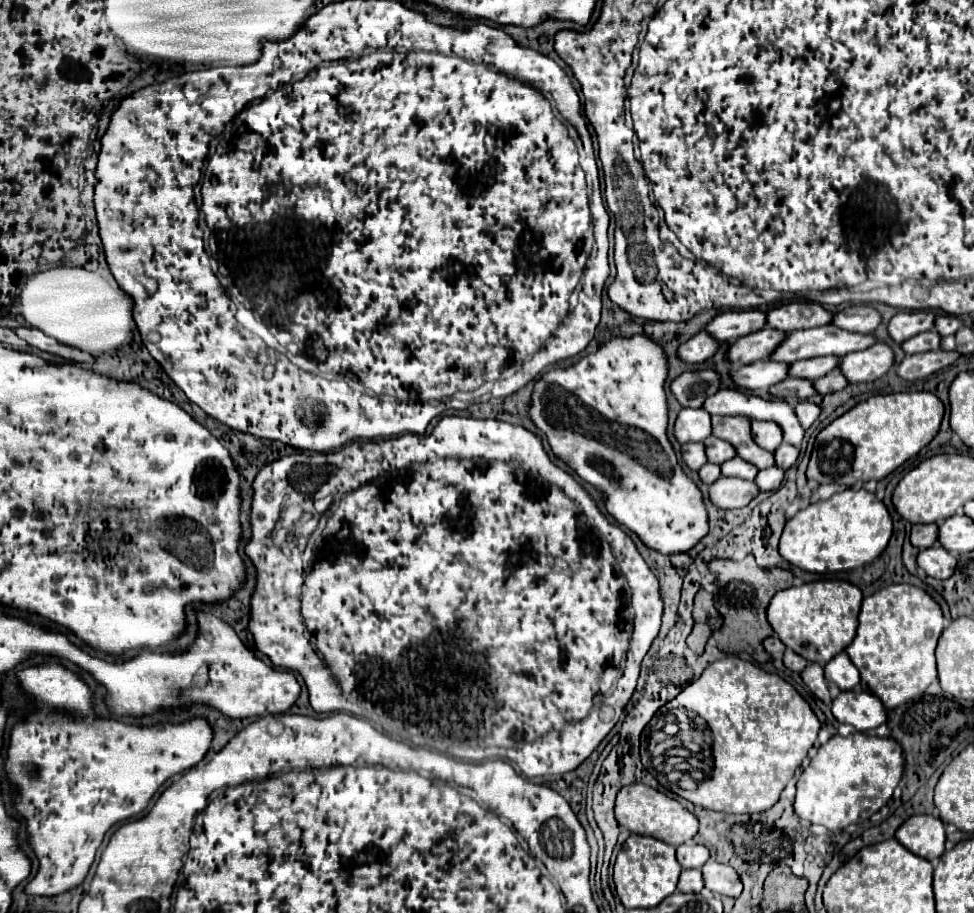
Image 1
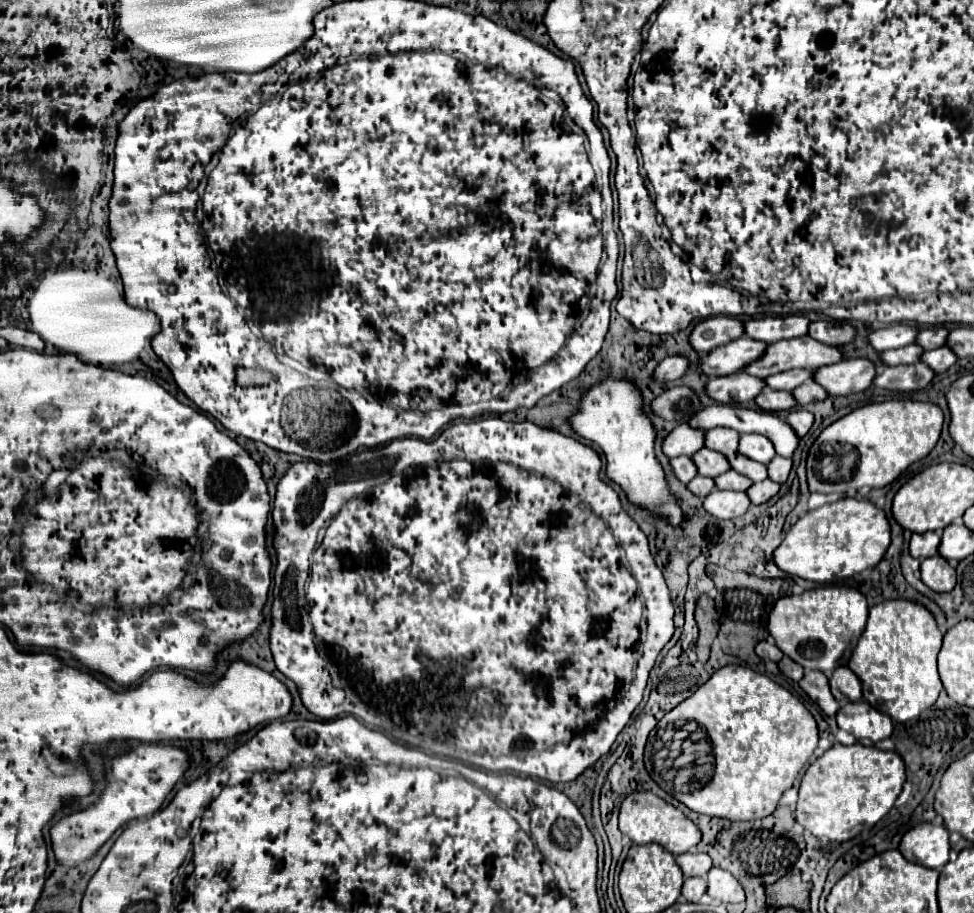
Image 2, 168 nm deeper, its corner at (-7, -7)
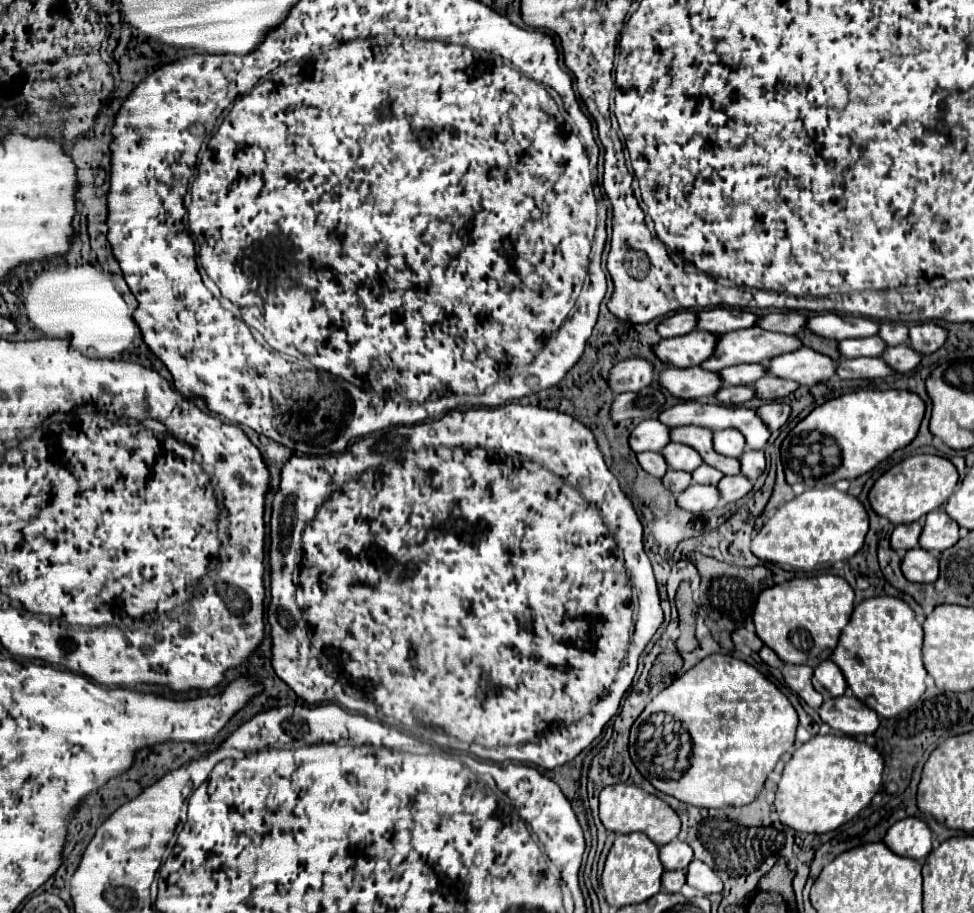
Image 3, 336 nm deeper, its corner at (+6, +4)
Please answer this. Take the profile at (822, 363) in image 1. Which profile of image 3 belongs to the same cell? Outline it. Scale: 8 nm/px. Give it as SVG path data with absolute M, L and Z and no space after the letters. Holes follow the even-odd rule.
M740 364L740 366L720 370L718 376L724 382L724 386L730 386L730 384L746 384L746 386L750 386L754 380L764 376L764 366L762 364Z

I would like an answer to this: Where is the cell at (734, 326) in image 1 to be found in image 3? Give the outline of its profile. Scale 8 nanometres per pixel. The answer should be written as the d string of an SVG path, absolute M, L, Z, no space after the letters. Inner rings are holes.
M678 312L662 320L656 328L656 332L662 338L674 338L674 336L684 336L696 328L696 314L694 312Z

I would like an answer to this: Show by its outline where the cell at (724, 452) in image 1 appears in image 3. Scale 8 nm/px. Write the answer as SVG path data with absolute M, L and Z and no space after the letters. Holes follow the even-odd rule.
M670 442L666 444L660 454L664 456L666 464L670 470L684 470L684 472L692 472L696 470L702 460L700 456L696 456L696 452L692 452L692 448L684 446L684 444L676 444L676 442Z

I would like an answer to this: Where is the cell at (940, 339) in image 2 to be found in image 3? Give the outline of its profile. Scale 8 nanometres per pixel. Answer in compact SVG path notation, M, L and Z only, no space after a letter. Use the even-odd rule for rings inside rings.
M880 322L880 332L878 338L884 338L886 346L896 346L896 344L906 344L908 342L908 328L904 324L890 324L890 322Z

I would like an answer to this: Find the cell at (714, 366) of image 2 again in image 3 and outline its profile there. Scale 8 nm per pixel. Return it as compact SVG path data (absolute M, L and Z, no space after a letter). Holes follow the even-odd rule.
M696 328L684 336L660 340L652 346L652 352L662 360L664 366L688 368L700 366L702 360L712 356L712 344L716 344L716 334L700 332Z

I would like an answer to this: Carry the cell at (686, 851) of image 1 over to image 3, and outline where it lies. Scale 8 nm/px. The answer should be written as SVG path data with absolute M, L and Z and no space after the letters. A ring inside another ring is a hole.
M672 840L660 848L660 862L664 870L686 870L692 862L692 848L680 840Z

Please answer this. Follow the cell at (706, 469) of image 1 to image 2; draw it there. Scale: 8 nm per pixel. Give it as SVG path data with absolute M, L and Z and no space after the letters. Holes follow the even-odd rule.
M697 475L689 485L687 485L697 497L701 497L701 499L705 499L711 491L713 491L713 487L715 487L715 479L711 479L711 477L701 477L701 475Z

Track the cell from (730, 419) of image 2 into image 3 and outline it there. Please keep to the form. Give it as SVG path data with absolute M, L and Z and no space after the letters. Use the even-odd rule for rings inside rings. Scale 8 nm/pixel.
M680 402L664 412L660 412L658 420L662 424L666 424L668 428L674 426L700 426L700 428L708 428L708 430L724 430L724 428L736 428L744 434L748 448L752 450L762 450L764 444L770 438L768 428L764 428L764 422L756 416L756 412L752 408L746 406L724 406L724 404L700 404L700 402Z

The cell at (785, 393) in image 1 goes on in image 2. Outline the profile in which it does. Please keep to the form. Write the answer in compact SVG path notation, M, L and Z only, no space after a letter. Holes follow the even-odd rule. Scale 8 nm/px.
M767 389L761 395L757 395L755 403L765 411L789 411L797 407L797 399L791 391L775 391L775 389Z

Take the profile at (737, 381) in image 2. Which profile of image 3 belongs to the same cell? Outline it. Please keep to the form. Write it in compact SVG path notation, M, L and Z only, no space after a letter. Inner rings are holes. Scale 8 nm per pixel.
M700 366L694 368L664 368L658 376L662 388L680 400L698 400L714 396L722 382L716 372L708 372Z

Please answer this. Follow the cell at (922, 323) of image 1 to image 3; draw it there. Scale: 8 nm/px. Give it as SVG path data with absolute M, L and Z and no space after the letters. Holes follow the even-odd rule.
M812 314L808 316L804 330L828 340L846 340L846 338L864 338L878 334L878 322L862 316Z

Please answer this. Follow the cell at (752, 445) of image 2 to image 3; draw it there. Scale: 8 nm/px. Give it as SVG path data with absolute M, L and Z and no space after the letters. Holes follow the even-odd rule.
M734 428L714 432L712 442L714 442L716 452L720 452L722 456L730 456L730 458L738 458L746 448L744 436L740 436L740 432L736 432Z

